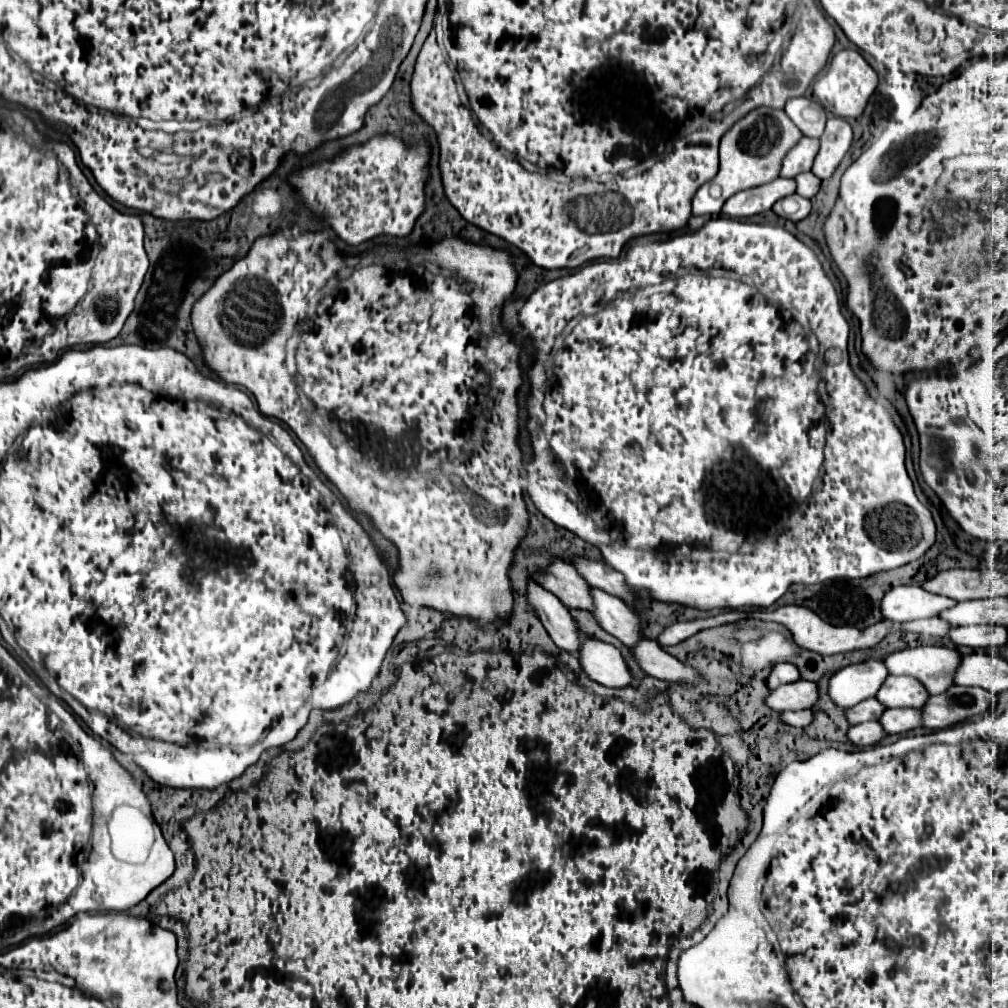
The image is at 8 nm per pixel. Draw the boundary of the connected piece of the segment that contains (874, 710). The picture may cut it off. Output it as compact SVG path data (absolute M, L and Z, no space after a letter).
M866 699L866 701L860 701L858 705L846 709L846 719L850 721L850 725L858 725L864 721L878 721L882 711L884 711L884 707L876 699Z

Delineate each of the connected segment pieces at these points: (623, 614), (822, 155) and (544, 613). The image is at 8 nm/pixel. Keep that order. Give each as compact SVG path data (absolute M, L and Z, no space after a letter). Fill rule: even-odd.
M590 587L590 597L594 603L594 619L610 635L618 637L626 647L634 645L642 637L640 619L636 613L620 599L598 587Z
M830 117L824 129L824 135L820 137L820 151L814 159L812 173L820 179L830 179L844 155L848 153L852 145L852 127L846 119Z
M528 581L526 587L526 597L528 603L534 607L538 613L542 625L550 633L552 641L560 647L566 649L568 653L574 653L578 649L578 625L568 613L568 609L562 605L562 601L552 595L550 591L542 589L538 583Z

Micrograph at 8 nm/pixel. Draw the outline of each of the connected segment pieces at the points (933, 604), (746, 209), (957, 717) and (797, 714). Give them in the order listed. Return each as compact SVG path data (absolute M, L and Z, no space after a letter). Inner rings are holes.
M920 585L892 587L880 601L884 619L890 621L914 621L924 617L936 617L940 611L956 605L954 599L924 591Z
M774 179L772 183L766 183L762 187L752 187L746 191L740 191L736 195L732 195L724 207L722 213L726 217L738 219L738 217L752 217L758 213L764 213L768 209L772 209L772 205L786 197L792 195L796 191L796 181L794 179Z
M952 685L940 695L930 695L922 707L922 727L944 729L974 715L984 715L994 703L994 695L982 687Z
M810 709L784 711L784 713L780 713L780 719L782 719L786 725L792 725L792 727L806 727L806 725L812 721L812 711L810 711Z

